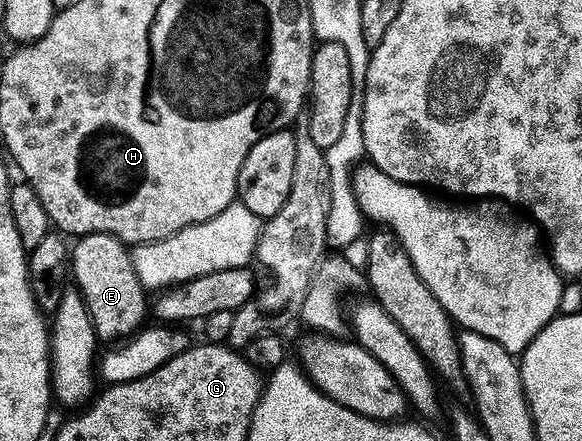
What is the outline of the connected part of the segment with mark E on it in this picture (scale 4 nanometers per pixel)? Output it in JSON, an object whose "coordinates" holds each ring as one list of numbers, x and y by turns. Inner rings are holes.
{"coordinates":[[91,232,88,236,78,237,74,243,69,252,69,272,73,277,74,287,78,288,89,310,96,337,100,341,119,342,134,336,144,327,143,319,149,316,149,292,137,278,137,270,133,270,131,248,116,236,104,232]]}

